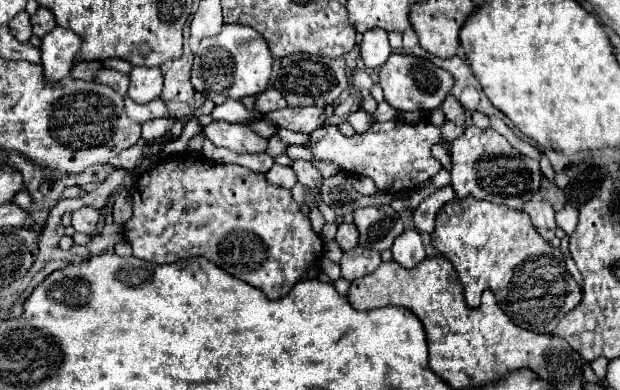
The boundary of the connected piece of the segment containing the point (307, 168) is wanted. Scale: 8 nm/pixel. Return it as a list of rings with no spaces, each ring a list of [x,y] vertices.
[[[294,160],[290,168],[294,170],[294,174],[296,174],[296,178],[298,178],[298,182],[302,186],[316,186],[316,188],[322,186],[322,176],[320,176],[320,172],[310,162]]]

